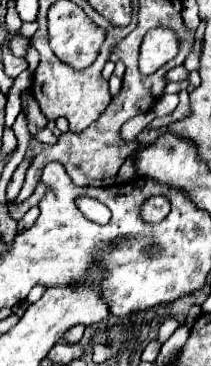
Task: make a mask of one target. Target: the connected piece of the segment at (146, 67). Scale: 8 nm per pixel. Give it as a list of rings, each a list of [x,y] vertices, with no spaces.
[[[152,28],[140,44],[140,72],[152,74],[178,54],[180,40],[174,30]]]

